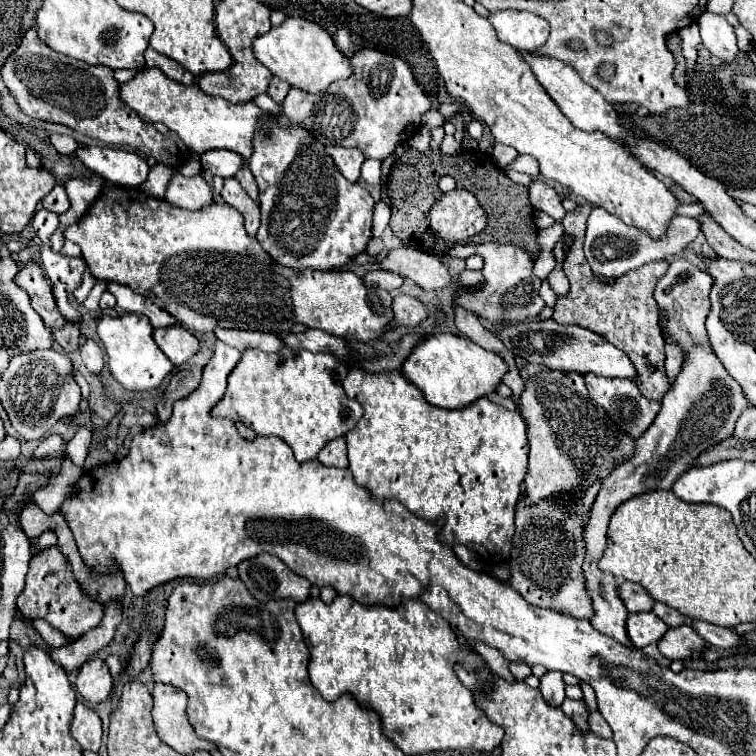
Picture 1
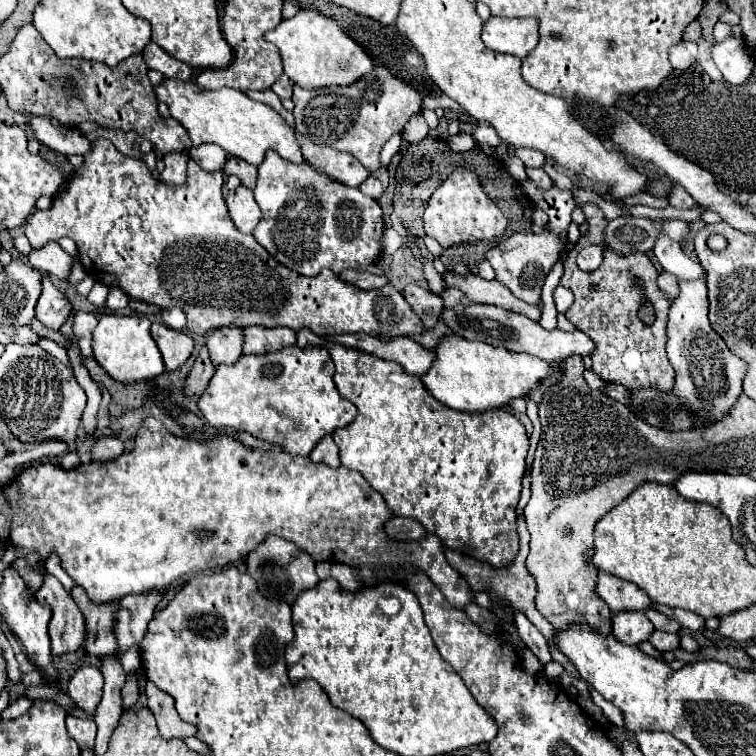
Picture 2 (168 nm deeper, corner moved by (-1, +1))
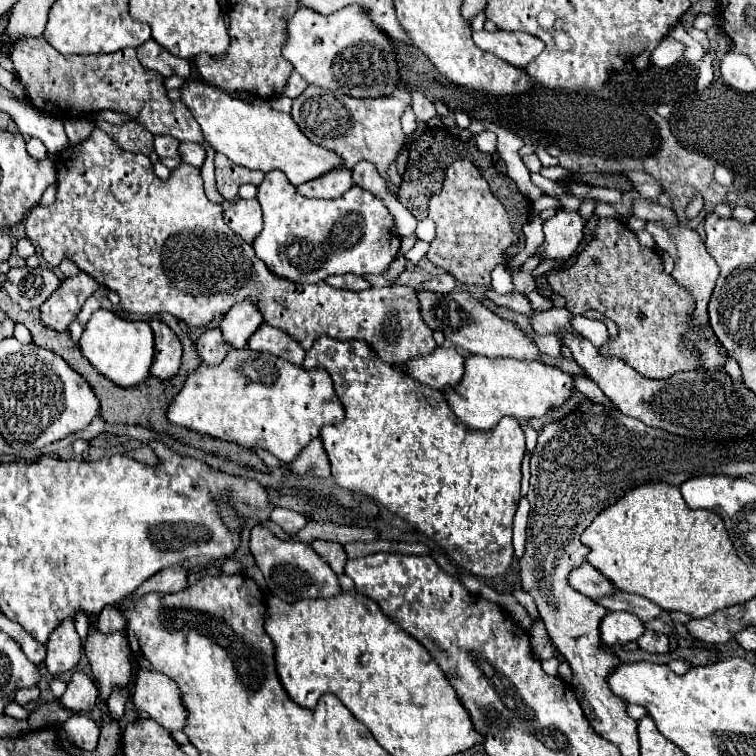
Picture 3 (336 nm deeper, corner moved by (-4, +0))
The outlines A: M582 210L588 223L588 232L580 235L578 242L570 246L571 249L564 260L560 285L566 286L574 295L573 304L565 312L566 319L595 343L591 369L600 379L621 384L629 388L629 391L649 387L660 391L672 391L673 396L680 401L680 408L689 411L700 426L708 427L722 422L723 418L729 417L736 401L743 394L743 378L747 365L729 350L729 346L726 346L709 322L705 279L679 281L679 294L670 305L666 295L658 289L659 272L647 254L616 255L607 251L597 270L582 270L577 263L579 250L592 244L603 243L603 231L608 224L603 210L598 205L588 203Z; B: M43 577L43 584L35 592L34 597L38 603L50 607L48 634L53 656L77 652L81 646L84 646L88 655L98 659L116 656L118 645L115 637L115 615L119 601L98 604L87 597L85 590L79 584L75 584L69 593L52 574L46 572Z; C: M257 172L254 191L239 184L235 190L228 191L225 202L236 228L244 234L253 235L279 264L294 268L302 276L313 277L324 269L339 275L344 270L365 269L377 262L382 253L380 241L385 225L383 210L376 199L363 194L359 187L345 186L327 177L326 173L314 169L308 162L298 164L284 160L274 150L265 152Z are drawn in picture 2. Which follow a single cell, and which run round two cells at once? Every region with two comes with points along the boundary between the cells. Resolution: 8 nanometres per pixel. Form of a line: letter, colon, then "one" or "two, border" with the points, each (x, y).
A: two, border (671, 305), (666, 319), (665, 352), (674, 371), (672, 390)
B: two, border (71, 593), (71, 597), (85, 618), (86, 635), (84, 645)
C: two, border (253, 191), (253, 197), (260, 211), (259, 221), (253, 229), (253, 234)

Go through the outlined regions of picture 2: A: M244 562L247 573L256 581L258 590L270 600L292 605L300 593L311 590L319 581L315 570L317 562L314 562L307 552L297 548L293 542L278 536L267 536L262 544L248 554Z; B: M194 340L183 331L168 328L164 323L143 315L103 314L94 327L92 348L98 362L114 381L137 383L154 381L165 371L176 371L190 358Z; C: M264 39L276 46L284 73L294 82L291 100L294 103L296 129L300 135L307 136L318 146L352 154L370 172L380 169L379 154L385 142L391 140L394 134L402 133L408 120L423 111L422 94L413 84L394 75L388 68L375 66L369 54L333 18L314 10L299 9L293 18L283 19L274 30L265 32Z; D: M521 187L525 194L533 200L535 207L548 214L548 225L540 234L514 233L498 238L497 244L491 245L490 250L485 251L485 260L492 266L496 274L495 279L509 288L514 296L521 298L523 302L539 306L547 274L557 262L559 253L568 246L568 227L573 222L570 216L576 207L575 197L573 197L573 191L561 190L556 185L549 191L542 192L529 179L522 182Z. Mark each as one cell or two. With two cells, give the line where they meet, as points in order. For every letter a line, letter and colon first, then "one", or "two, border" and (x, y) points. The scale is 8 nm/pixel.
A: one
B: two, border (153, 320), (149, 332), (159, 350), (165, 370)
C: two, border (375, 67), (348, 85), (326, 86), (318, 89), (306, 89), (297, 84), (295, 85)
D: two, border (546, 228), (556, 236), (565, 246)

